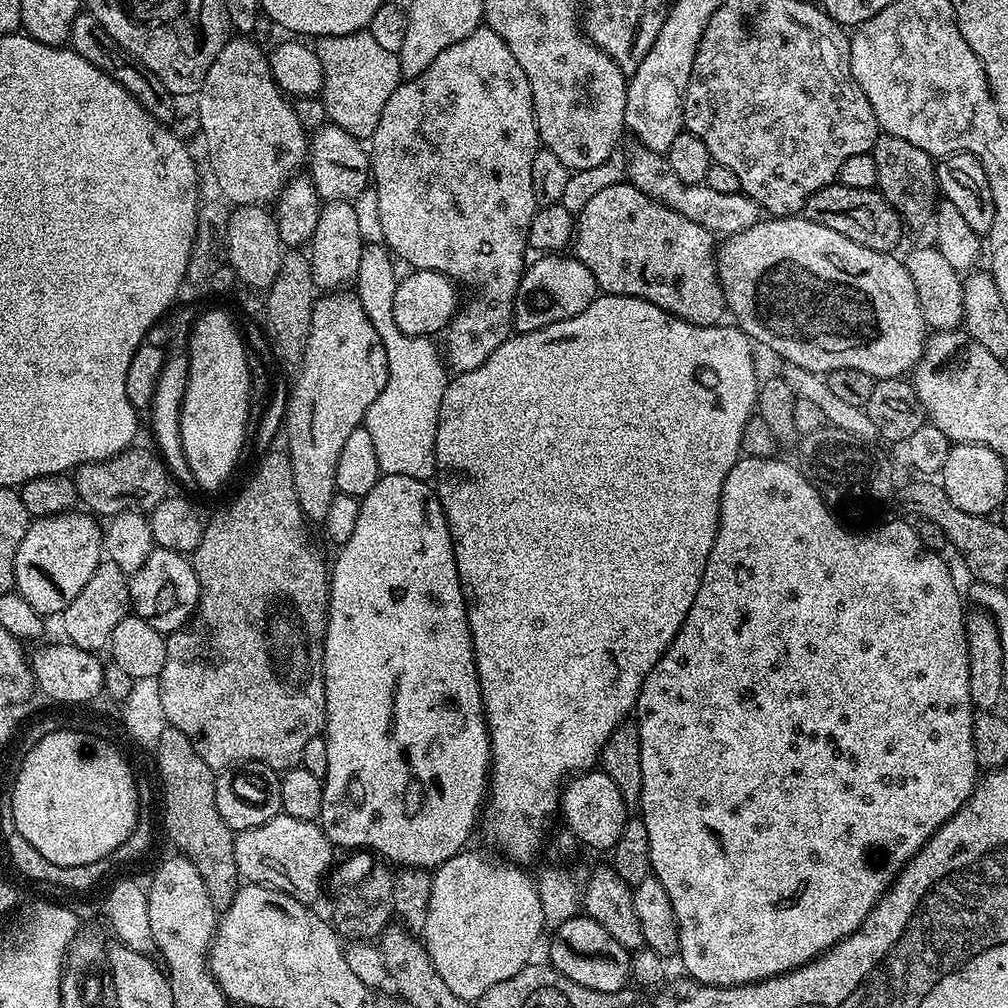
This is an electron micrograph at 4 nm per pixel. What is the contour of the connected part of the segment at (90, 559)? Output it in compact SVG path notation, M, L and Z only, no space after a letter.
M84 510L33 519L26 530L26 538L22 538L22 546L18 546L14 562L15 591L34 606L39 616L59 617L66 606L78 598L82 586L90 582L90 574L98 570L105 555L104 533L101 521Z

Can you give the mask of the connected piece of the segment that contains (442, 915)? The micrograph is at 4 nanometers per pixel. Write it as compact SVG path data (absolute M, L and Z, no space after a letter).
M462 850L442 862L431 873L432 893L426 922L422 931L424 949L430 954L434 970L442 974L446 986L458 998L469 1002L479 1001L490 986L514 978L533 959L532 951L546 931L542 902L536 889L537 881L524 873L525 869L507 859L495 860L484 852Z

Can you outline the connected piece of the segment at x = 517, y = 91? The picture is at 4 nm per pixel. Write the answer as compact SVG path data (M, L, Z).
M487 26L475 28L466 38L462 38L462 42L454 42L454 46L446 46L446 50L442 50L442 54L438 54L438 58L434 58L434 62L430 62L430 66L426 66L426 70L422 70L422 74L417 76L407 77L403 82L396 87L394 94L390 94L390 102L386 102L385 108L382 110L382 118L378 118L378 130L374 130L372 139L370 141L370 180L374 185L374 192L376 188L376 220L380 223L380 232L383 243L386 245L389 253L397 261L405 260L406 263L412 264L413 269L419 270L425 268L426 270L434 270L441 272L444 276L448 276L451 280L455 280L457 285L468 287L469 296L461 303L456 317L449 322L446 329L446 337L448 336L448 354L446 350L446 360L449 365L456 367L457 373L469 372L478 366L482 366L482 362L486 362L486 358L490 358L490 354L500 351L502 342L506 342L508 337L513 335L514 329L512 326L512 311L514 310L514 298L516 291L520 285L520 279L524 276L524 269L526 267L526 259L524 260L524 252L529 251L528 246L528 227L534 218L538 203L534 194L534 186L531 185L531 163L534 162L537 149L541 147L540 135L536 129L536 115L534 114L534 102L532 101L532 91L530 90L530 82L526 78L526 70L522 70L522 66L518 66L518 58L514 58L514 54L510 54L510 46L506 46L506 42L502 42L502 38L498 38L498 34L494 34L494 30Z

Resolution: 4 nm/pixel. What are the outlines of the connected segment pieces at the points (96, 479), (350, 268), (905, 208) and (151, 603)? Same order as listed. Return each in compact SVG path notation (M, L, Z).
M133 446L109 460L80 465L72 476L77 501L89 513L100 518L111 518L126 511L151 513L152 508L158 506L158 502L162 502L170 492L170 473L163 459L152 452Z
M330 200L321 207L318 214L318 226L310 241L310 259L312 281L321 293L332 294L351 285L358 274L358 262L362 258L366 237L356 206L346 200Z
M881 134L871 150L874 167L878 169L876 188L886 198L890 206L900 215L909 229L920 228L929 223L938 203L938 185L936 182L936 164L926 150L906 142L906 138L894 138Z
M154 547L145 564L130 576L128 589L134 615L165 634L181 631L195 617L200 606L200 583L192 569L192 561L174 550Z

